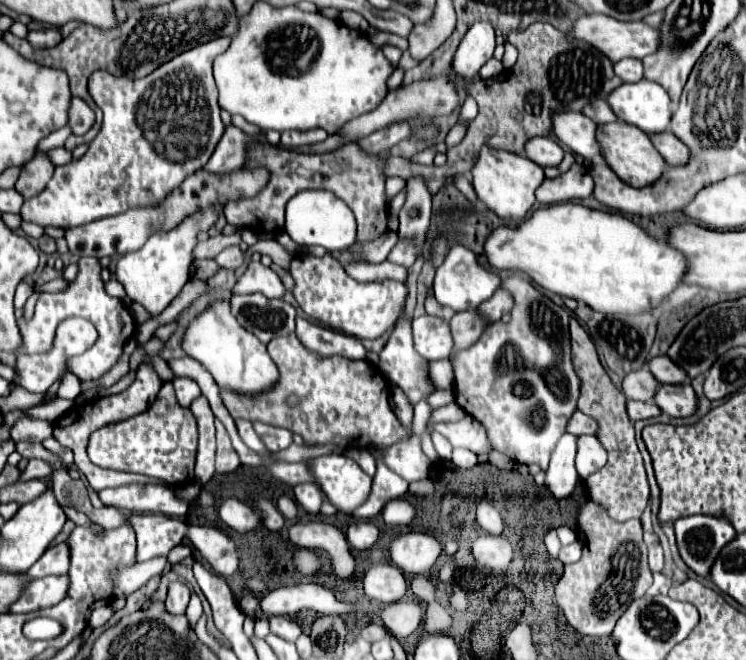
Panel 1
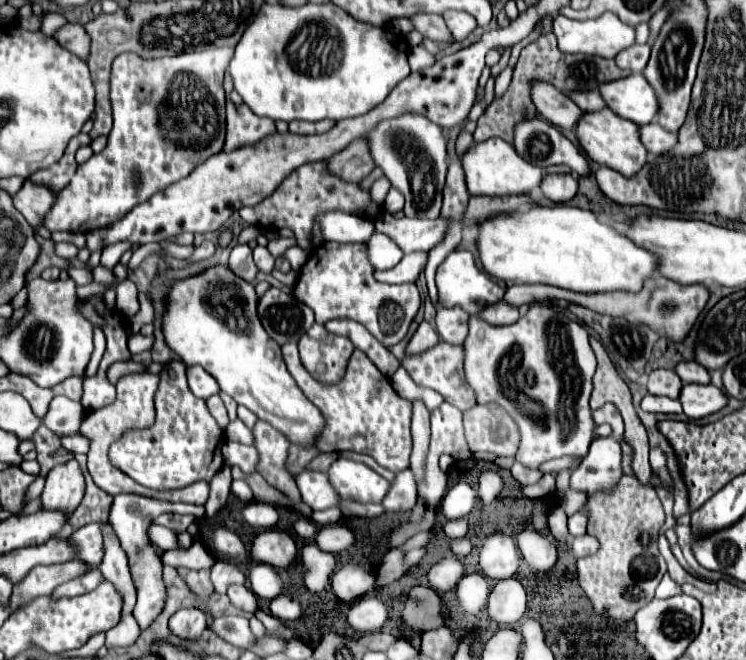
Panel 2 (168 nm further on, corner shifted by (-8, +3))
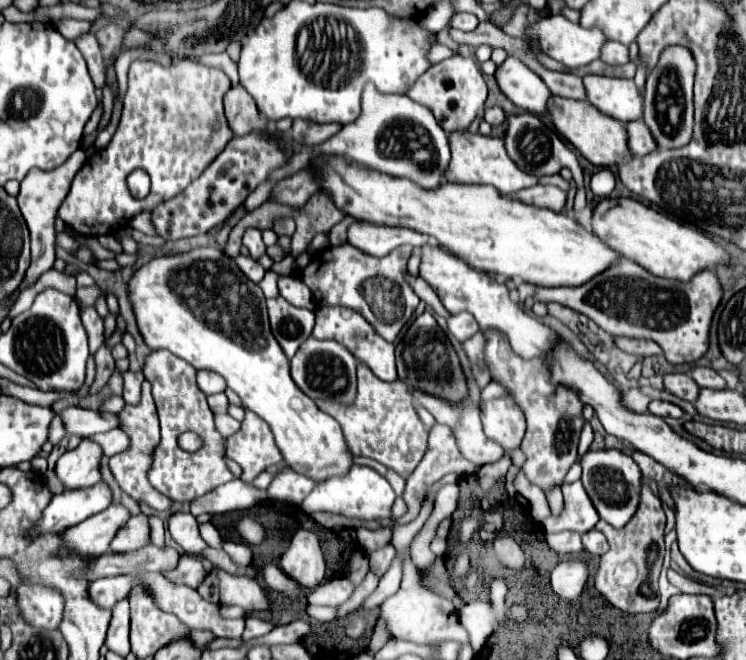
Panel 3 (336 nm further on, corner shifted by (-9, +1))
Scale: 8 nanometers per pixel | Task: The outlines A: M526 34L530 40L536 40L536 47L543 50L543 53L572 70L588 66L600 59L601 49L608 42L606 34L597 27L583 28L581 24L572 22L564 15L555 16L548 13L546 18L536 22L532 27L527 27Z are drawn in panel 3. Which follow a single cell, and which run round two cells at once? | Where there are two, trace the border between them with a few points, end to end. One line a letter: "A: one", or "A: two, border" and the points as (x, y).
A: one

